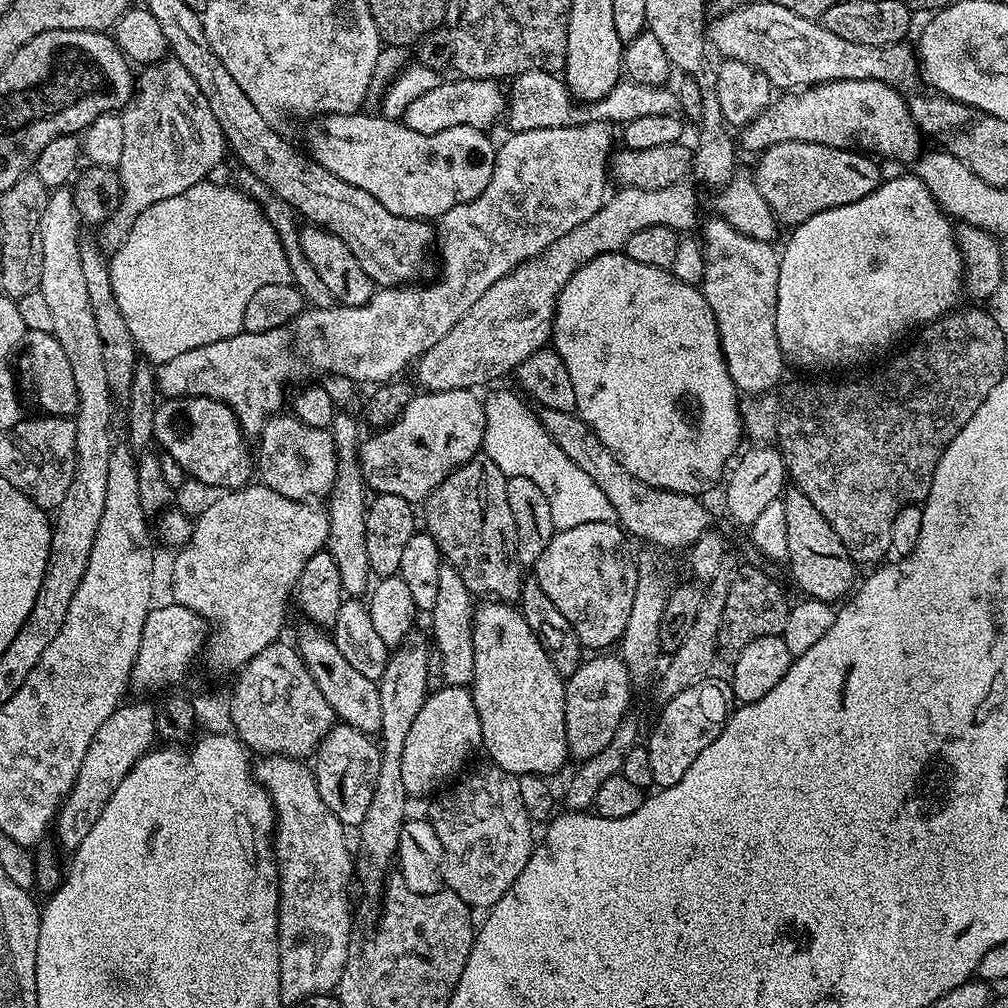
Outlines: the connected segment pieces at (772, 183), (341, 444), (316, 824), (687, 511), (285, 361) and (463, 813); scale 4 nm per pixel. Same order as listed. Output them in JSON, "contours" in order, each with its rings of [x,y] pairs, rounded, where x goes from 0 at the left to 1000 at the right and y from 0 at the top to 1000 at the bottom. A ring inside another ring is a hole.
{"contours":[[[[795,139],[772,141],[772,145],[753,152],[751,159],[750,184],[775,223],[789,224],[815,208],[843,204],[843,200],[859,196],[875,182],[873,163],[864,154],[844,146],[824,147]]],[[[340,407],[334,408],[333,414],[329,416],[327,428],[333,443],[333,482],[323,496],[325,510],[323,546],[335,562],[335,569],[339,571],[342,588],[346,592],[357,593],[366,586],[369,563],[363,554],[363,514],[361,513],[362,508],[365,507],[367,492],[363,487],[361,474],[357,471],[355,445],[359,439],[359,432],[357,433],[358,422],[355,417],[353,422],[352,416],[354,417],[352,412]]],[[[263,750],[252,758],[254,775],[266,785],[274,804],[274,820],[270,843],[278,868],[278,898],[276,899],[276,942],[278,943],[278,995],[292,998],[309,988],[323,988],[334,983],[339,962],[345,953],[345,941],[350,936],[349,905],[345,902],[345,877],[351,873],[351,845],[345,842],[341,830],[343,819],[319,796],[315,788],[313,767],[302,754],[287,750]]],[[[536,405],[534,412],[542,431],[546,431],[558,450],[562,450],[562,454],[565,454],[565,458],[569,458],[569,462],[578,466],[589,477],[589,482],[601,490],[605,502],[609,502],[611,516],[624,533],[631,535],[632,532],[655,544],[682,546],[697,528],[703,527],[702,508],[693,500],[690,492],[662,488],[629,474],[629,470],[625,470],[625,466],[621,466],[621,462],[609,454],[605,445],[597,442],[597,435],[593,435],[593,431],[589,431],[589,427],[585,427],[585,423],[581,423],[581,419],[570,409]]],[[[586,119],[584,123],[566,123],[561,127],[509,130],[505,139],[492,148],[490,173],[482,188],[478,188],[474,196],[450,204],[450,208],[442,208],[442,212],[436,215],[435,242],[437,238],[437,258],[440,261],[437,278],[430,282],[377,286],[367,300],[359,304],[307,305],[290,316],[288,324],[264,327],[263,330],[239,327],[235,333],[220,335],[220,339],[208,339],[208,343],[185,347],[185,351],[177,351],[177,355],[169,355],[169,359],[155,365],[158,392],[163,395],[207,393],[228,405],[238,416],[241,429],[257,431],[264,418],[281,406],[278,404],[282,401],[282,380],[301,371],[302,357],[313,369],[342,373],[357,383],[376,383],[394,376],[405,360],[406,364],[423,347],[427,347],[427,343],[438,339],[458,312],[462,312],[462,308],[466,308],[466,304],[470,304],[470,300],[474,300],[490,280],[502,276],[502,272],[515,262],[536,254],[547,242],[554,240],[554,236],[565,232],[569,224],[577,224],[581,216],[589,216],[589,212],[593,212],[604,189],[607,131],[608,124],[601,119]]],[[[483,760],[484,762],[476,762],[473,766],[468,766],[453,782],[445,781],[440,791],[434,796],[429,802],[427,813],[431,819],[431,827],[435,827],[435,835],[438,835],[438,843],[440,844],[440,877],[443,884],[454,887],[454,891],[458,891],[458,895],[462,895],[464,900],[469,903],[483,903],[488,901],[498,891],[498,887],[502,887],[502,883],[506,883],[506,879],[510,879],[510,875],[514,871],[514,867],[518,867],[518,859],[522,859],[522,855],[526,851],[530,840],[530,832],[528,833],[529,814],[524,813],[522,808],[522,800],[518,800],[518,788],[514,788],[514,773],[507,766],[498,764],[491,760]]]]}

